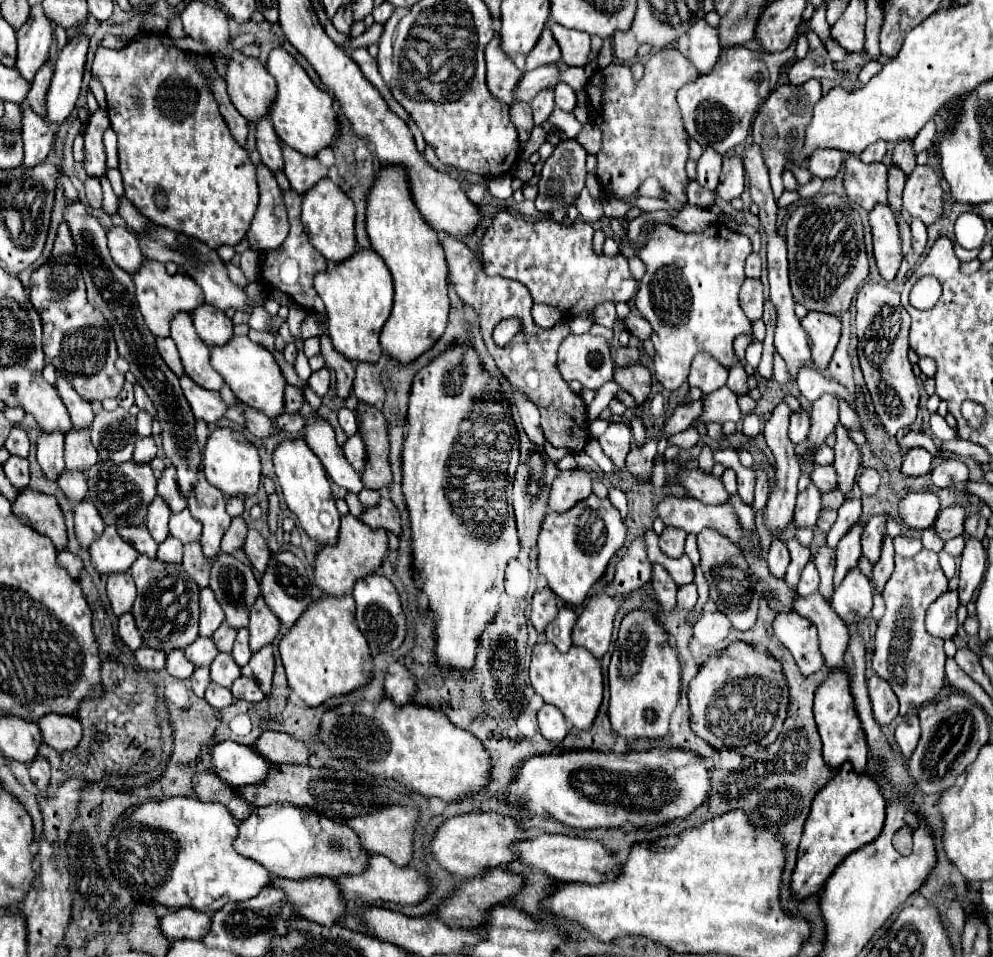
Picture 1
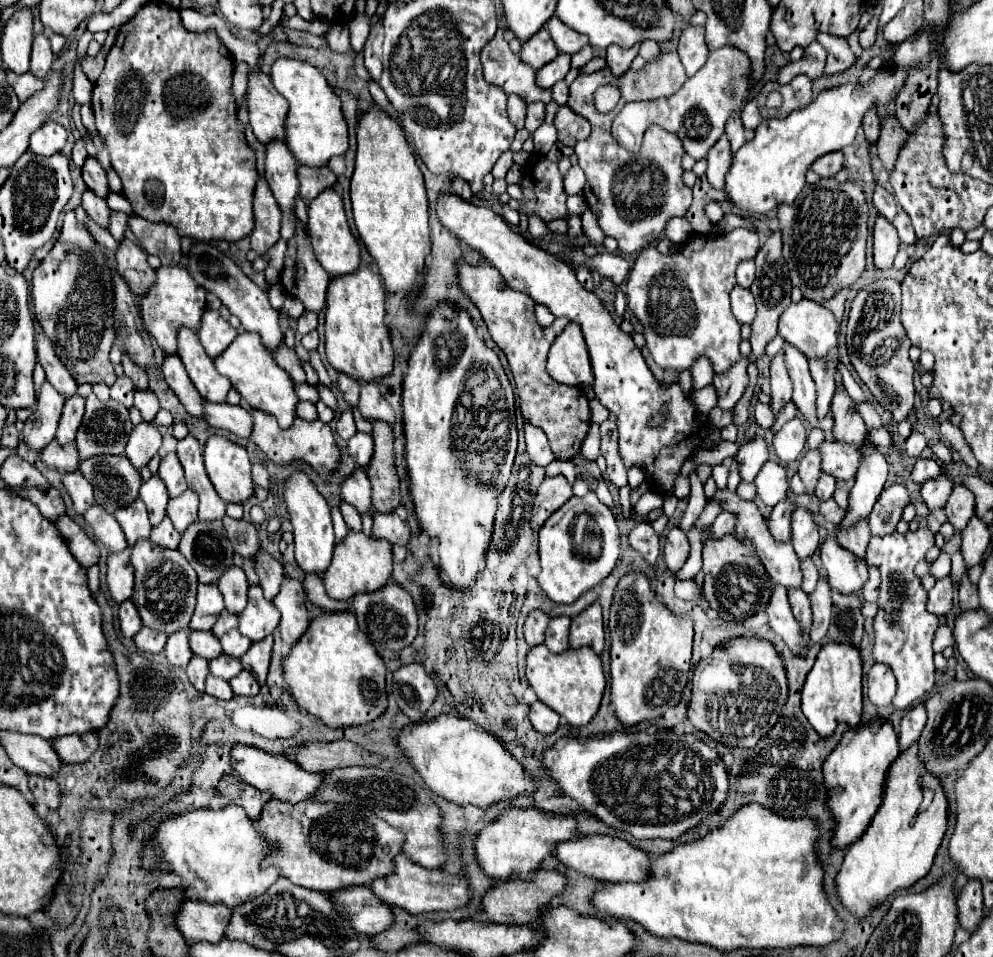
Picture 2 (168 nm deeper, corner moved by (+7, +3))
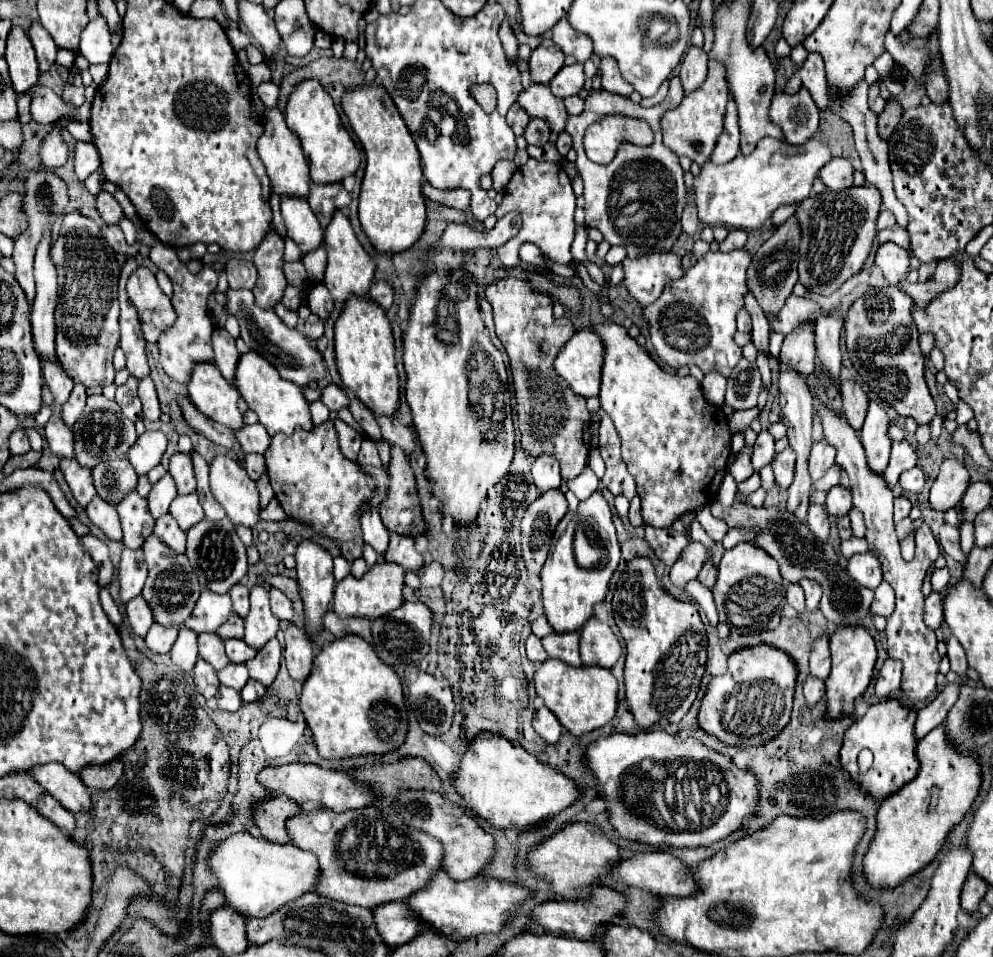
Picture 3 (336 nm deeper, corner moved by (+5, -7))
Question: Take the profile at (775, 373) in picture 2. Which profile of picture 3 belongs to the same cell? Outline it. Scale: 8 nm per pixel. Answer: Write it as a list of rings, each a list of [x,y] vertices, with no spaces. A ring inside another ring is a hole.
[[[802,326],[794,334],[784,338],[780,350],[780,364],[796,370],[802,378],[814,374],[814,330],[812,326]]]

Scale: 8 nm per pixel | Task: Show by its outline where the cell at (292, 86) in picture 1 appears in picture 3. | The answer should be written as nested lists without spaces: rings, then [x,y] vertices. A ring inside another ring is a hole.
[[[302,80],[294,84],[290,98],[286,102],[286,122],[298,134],[304,158],[310,168],[310,180],[316,184],[342,182],[346,176],[354,174],[360,166],[360,152],[340,122],[340,114],[318,80]]]

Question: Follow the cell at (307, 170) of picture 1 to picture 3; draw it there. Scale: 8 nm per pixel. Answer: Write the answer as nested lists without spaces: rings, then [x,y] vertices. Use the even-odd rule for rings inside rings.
[[[334,182],[334,184],[310,184],[310,192],[308,192],[308,204],[312,208],[312,212],[316,214],[318,222],[322,226],[326,226],[334,214],[334,210],[340,210],[340,208],[346,208],[352,200],[350,192],[344,190],[342,184]]]

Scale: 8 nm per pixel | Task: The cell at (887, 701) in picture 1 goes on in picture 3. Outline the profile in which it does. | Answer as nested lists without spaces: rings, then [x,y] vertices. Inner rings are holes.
[[[886,660],[880,668],[878,680],[876,680],[876,696],[878,700],[888,700],[898,694],[900,690],[900,678],[902,678],[902,664],[894,660]]]

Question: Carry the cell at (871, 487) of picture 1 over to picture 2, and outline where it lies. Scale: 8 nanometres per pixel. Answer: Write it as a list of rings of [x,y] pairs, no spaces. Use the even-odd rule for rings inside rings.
[[[824,442],[820,446],[822,454],[822,470],[832,474],[838,480],[850,480],[856,476],[860,464],[860,452],[852,448],[852,444],[840,442]],[[830,450],[830,456],[828,456]]]

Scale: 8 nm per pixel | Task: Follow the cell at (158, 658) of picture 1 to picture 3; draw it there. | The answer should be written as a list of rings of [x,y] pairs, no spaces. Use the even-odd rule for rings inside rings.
[[[152,624],[152,628],[148,630],[146,634],[146,646],[154,652],[154,654],[168,654],[172,644],[176,642],[176,636],[178,636],[178,630],[174,628],[166,628],[166,626],[158,626],[158,624]]]

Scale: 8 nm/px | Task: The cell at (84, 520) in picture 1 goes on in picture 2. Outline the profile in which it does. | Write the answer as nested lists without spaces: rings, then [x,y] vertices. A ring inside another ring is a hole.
[[[80,470],[66,472],[62,476],[62,484],[68,490],[68,494],[72,496],[76,512],[84,514],[92,506],[92,502],[94,502],[94,498],[92,498],[92,484],[88,484],[88,480],[82,476]]]

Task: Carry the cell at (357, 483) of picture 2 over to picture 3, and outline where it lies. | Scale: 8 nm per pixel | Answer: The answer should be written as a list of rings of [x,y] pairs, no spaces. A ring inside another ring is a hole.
[[[378,508],[366,510],[360,516],[360,526],[362,526],[362,538],[364,542],[368,542],[382,558],[382,550],[386,550],[386,542],[388,542],[388,530],[380,520]]]

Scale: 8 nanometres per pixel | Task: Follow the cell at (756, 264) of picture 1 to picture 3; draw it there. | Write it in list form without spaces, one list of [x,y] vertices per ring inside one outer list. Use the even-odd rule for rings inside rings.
[[[752,292],[746,294],[746,300],[744,300],[744,308],[748,310],[748,314],[752,316],[752,342],[758,350],[764,350],[764,346],[768,346],[768,322],[766,322],[766,316],[762,314],[762,308],[758,306],[756,298],[752,296]]]

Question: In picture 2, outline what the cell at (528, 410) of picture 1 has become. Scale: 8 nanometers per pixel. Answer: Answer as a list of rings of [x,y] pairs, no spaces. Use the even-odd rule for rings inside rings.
[[[526,422],[524,436],[526,436],[526,444],[528,444],[528,454],[536,466],[546,466],[556,458],[556,456],[552,456],[548,438],[544,436],[544,432],[540,428]]]

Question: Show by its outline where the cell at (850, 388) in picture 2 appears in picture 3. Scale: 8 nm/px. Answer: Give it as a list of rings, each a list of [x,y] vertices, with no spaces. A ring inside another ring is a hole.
[[[870,402],[864,426],[860,430],[860,440],[866,450],[868,466],[878,476],[884,476],[884,470],[886,470],[888,458],[890,458],[892,440],[886,434],[888,426],[890,426],[888,414],[876,402]]]

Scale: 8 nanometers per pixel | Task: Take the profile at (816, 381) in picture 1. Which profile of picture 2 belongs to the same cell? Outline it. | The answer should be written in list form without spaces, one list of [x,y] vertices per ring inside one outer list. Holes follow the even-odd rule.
[[[856,404],[856,410],[862,414],[868,428],[880,428],[882,426],[882,418],[878,416],[878,412],[874,410],[872,404]]]

